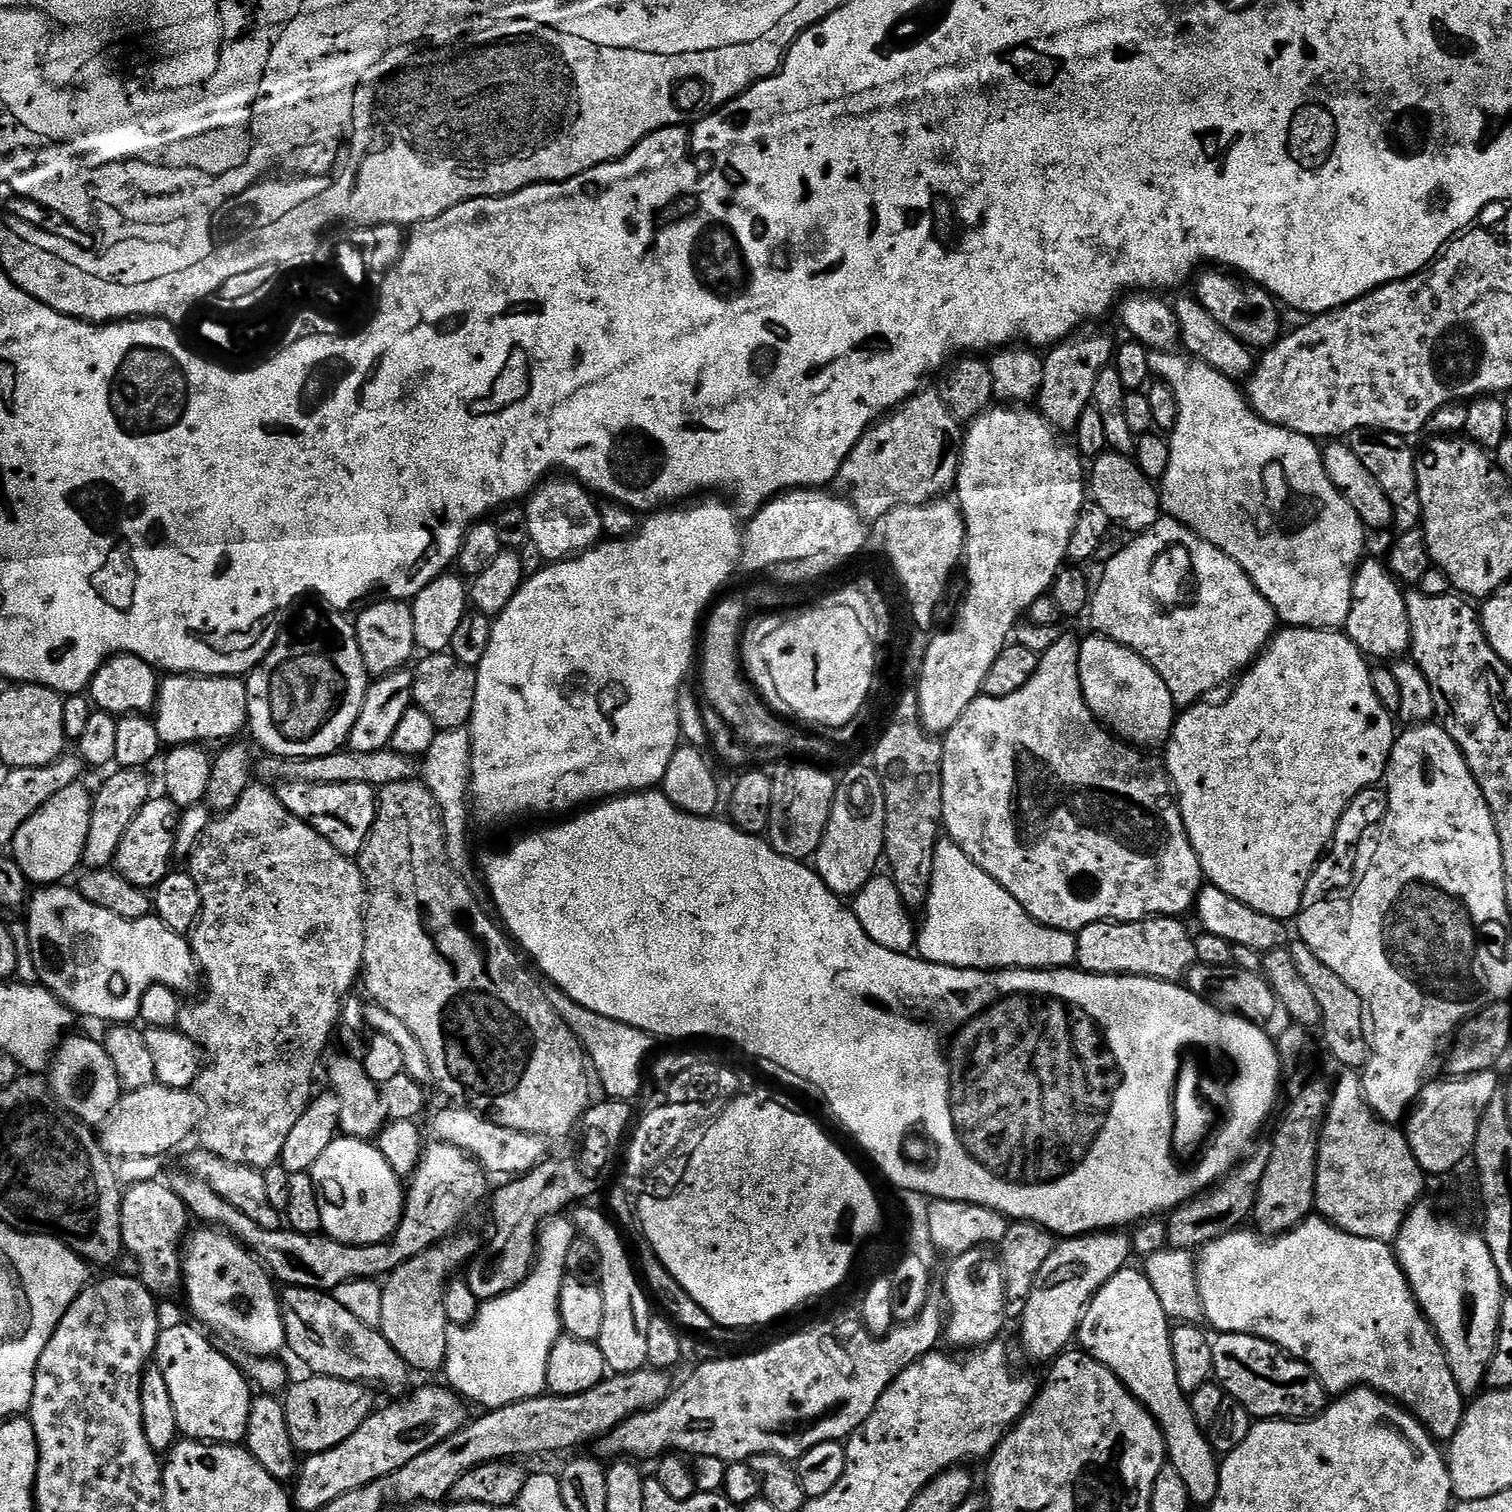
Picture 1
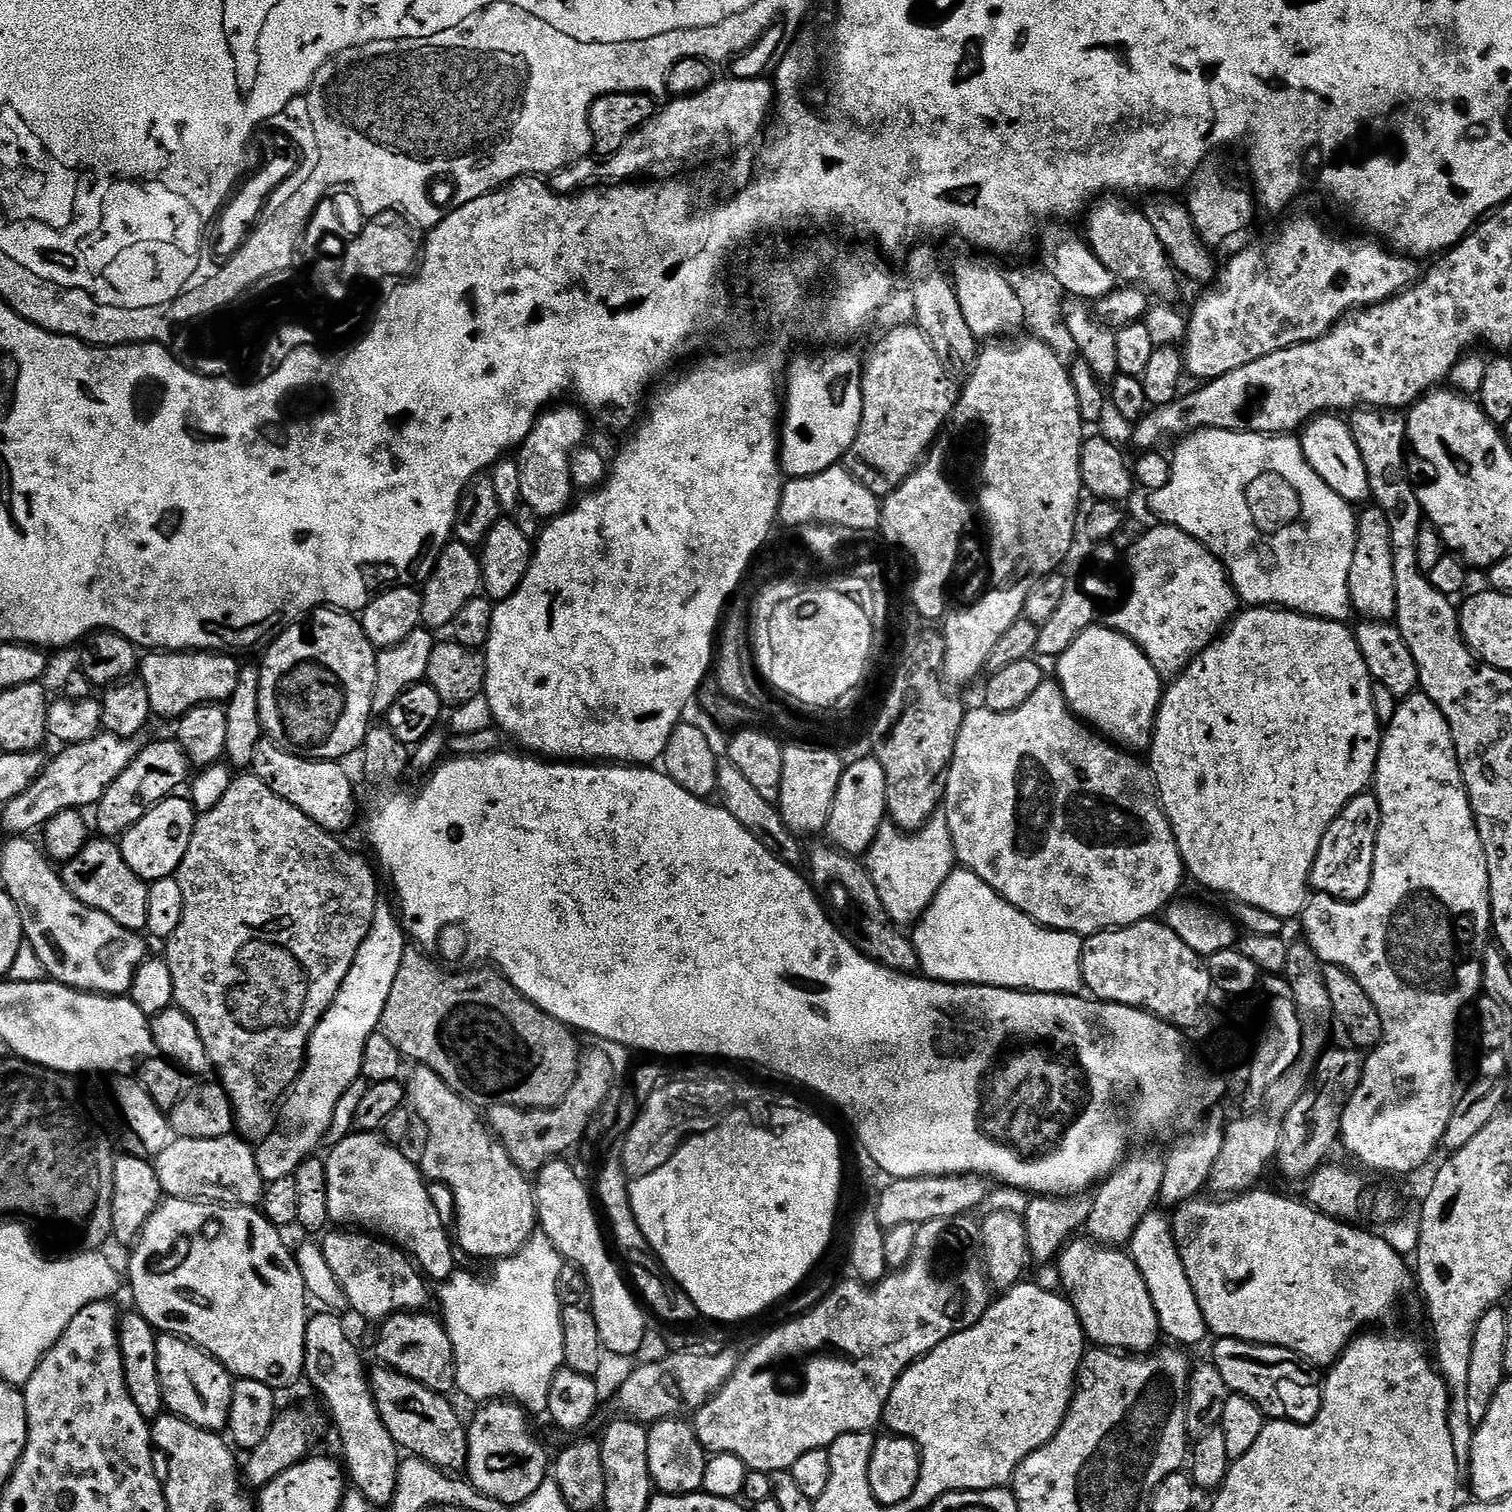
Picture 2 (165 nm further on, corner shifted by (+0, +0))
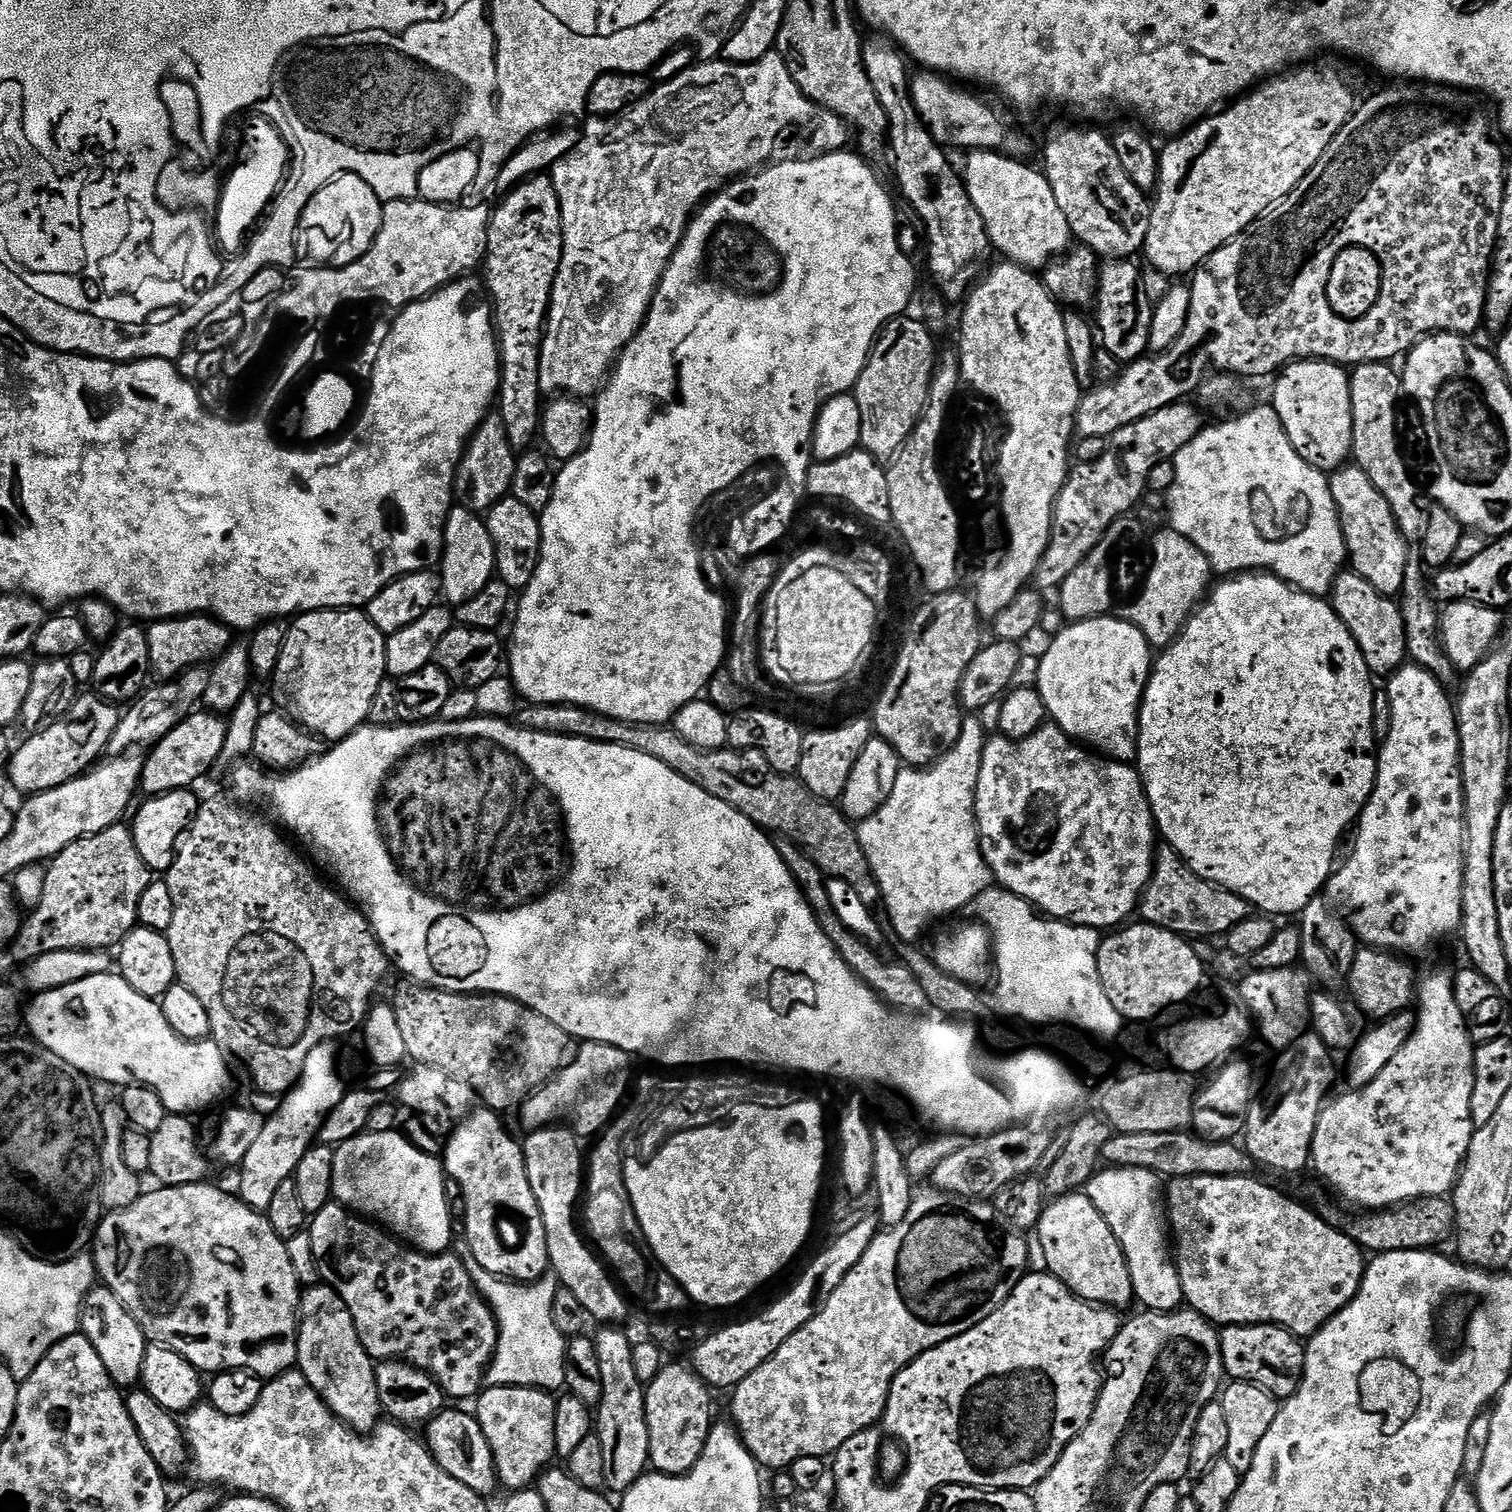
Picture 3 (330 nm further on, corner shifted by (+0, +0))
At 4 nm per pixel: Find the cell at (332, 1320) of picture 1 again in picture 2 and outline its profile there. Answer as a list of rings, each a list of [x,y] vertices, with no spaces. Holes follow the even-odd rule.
[[[376,1366],[376,1369],[371,1369],[370,1372],[370,1383],[372,1386],[372,1397],[374,1402],[378,1406],[378,1414],[382,1418],[382,1422],[386,1422],[386,1430],[390,1430],[390,1438],[394,1438],[394,1442],[398,1445],[405,1453],[411,1454],[415,1459],[422,1460],[426,1464],[433,1464],[435,1468],[441,1470],[453,1470],[452,1468],[463,1469],[468,1463],[468,1430],[465,1421],[460,1421],[460,1416],[456,1413],[456,1408],[454,1405],[448,1401],[449,1397],[447,1395],[441,1394],[439,1392],[431,1392],[426,1386],[422,1386],[417,1382],[417,1380],[411,1380],[406,1378],[401,1374],[401,1372],[396,1372],[393,1368],[387,1366]]]

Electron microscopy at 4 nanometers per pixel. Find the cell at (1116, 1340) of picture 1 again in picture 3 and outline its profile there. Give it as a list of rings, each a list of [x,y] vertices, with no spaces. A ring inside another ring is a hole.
[[[1083,1191],[1071,1192],[1068,1196],[1055,1197],[1045,1207],[1040,1215],[1038,1233],[1040,1232],[1040,1248],[1044,1251],[1043,1267],[1065,1284],[1080,1300],[1087,1300],[1089,1304],[1124,1310],[1128,1303],[1133,1303],[1132,1279],[1128,1269],[1128,1259],[1124,1256],[1118,1238],[1114,1238],[1114,1230],[1102,1218],[1102,1214],[1090,1202],[1090,1198]]]

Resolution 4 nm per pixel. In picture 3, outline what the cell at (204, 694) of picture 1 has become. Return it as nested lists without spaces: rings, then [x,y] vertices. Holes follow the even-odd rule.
[[[207,615],[177,616],[171,620],[157,620],[146,628],[150,654],[148,663],[151,671],[160,675],[161,681],[175,680],[191,668],[211,665],[234,643],[233,629]]]

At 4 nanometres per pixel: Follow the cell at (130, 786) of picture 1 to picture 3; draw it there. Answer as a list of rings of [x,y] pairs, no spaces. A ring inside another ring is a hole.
[[[197,710],[187,716],[179,726],[170,730],[166,738],[162,738],[151,747],[152,754],[146,756],[144,769],[140,775],[141,793],[151,798],[161,796],[167,792],[182,792],[191,789],[209,771],[213,771],[214,765],[222,754],[222,742],[226,742],[226,730],[228,725],[223,715],[211,710]]]

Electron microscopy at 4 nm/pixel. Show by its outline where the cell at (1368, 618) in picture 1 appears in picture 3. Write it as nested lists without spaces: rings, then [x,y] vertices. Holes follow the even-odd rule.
[[[1355,466],[1337,468],[1331,473],[1330,483],[1348,547],[1347,559],[1351,571],[1366,578],[1366,582],[1370,582],[1370,586],[1384,596],[1399,597],[1404,590],[1404,571],[1408,565],[1410,545],[1400,533],[1398,522],[1390,510],[1390,502],[1378,494],[1374,482],[1370,482],[1364,471]]]

